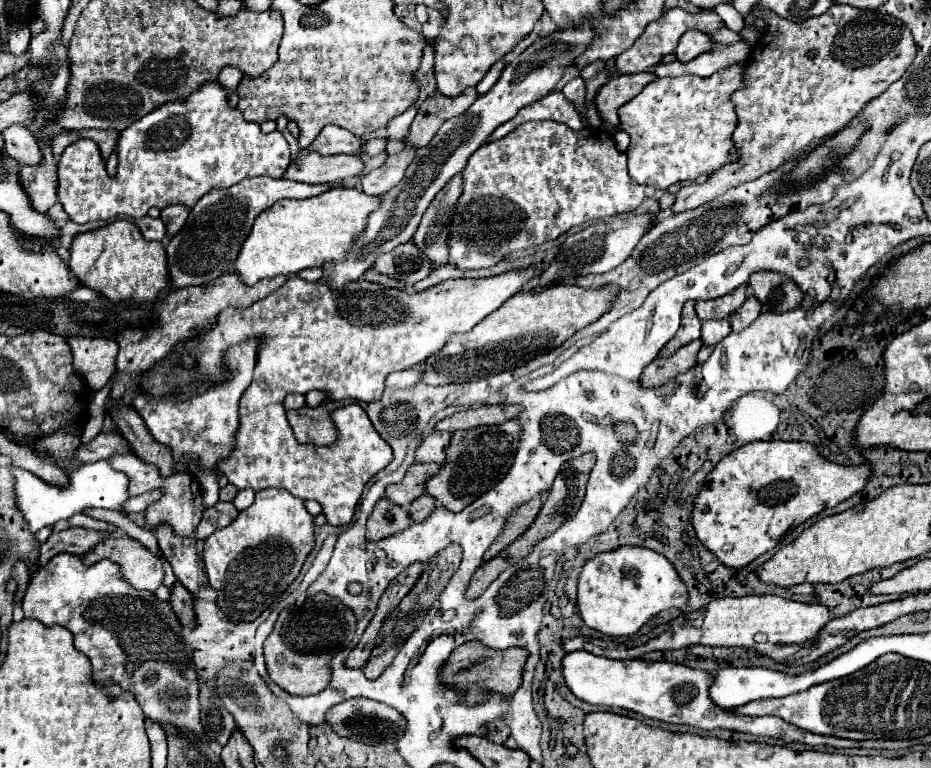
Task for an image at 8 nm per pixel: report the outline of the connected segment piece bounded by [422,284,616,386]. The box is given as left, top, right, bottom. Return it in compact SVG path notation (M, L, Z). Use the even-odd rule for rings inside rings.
M554 284L540 292L524 290L508 298L496 312L484 318L468 334L452 334L442 350L434 352L422 368L430 374L422 382L444 386L450 382L472 382L504 370L524 366L526 362L558 348L580 328L598 320L616 296L616 288L584 290L580 286Z

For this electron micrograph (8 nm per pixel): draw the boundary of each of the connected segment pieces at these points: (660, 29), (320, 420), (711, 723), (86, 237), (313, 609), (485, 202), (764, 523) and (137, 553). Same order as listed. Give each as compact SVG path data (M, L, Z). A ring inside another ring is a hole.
M672 8L672 10L668 10L660 20L650 22L650 24L646 26L644 34L642 34L626 52L622 52L622 54L616 58L616 72L618 72L618 74L650 72L650 70L654 70L654 66L660 64L662 56L672 54L672 52L676 50L676 44L678 44L680 36L682 36L686 30L698 28L698 30L710 34L710 32L714 32L714 30L720 28L720 26L724 26L724 22L722 22L720 16L718 16L716 12L712 12L712 10L702 10L702 12L698 12L698 14L690 14L690 12L686 12L686 10Z
M304 406L300 410L288 410L286 412L290 428L300 444L316 444L316 446L326 446L336 440L338 432L336 426L330 420L330 412L326 406Z
M586 650L568 652L562 660L562 674L570 692L588 702L600 706L618 706L642 714L646 718L662 720L668 724L688 724L700 730L732 730L732 732L748 732L756 736L770 736L784 742L802 742L810 746L834 746L834 748L886 748L898 750L906 748L914 742L898 742L898 740L842 740L828 738L812 732L804 732L780 718L748 718L748 716L732 716L732 712L720 712L720 708L712 708L712 700L708 700L708 684L712 684L712 676L704 670L694 670L676 662L644 662L644 660L612 660L604 656L590 654Z
M116 220L98 230L76 236L70 248L70 256L70 270L80 280L80 284L100 292L112 304L152 304L166 298L168 294L170 276L162 242L144 240L138 226L128 220Z
M316 594L312 598L306 598L300 608L282 610L274 632L264 642L266 668L272 682L276 682L288 694L296 696L310 696L322 692L330 680L328 664L332 656L352 644L354 632L356 618L352 610L328 594Z
M544 120L544 122L524 122L522 126L518 126L516 130L512 130L508 136L496 140L496 142L488 142L488 144L482 144L468 160L464 172L462 172L462 180L464 180L464 190L456 202L456 208L454 208L454 216L450 220L450 234L448 234L448 264L460 268L460 270L476 270L476 268L492 268L496 266L500 260L504 260L510 252L514 250L526 250L530 246L538 246L538 244L544 244L544 242L550 242L550 240L556 240L560 234L568 232L572 226L578 226L578 224L584 224L588 220L608 220L612 218L614 214L622 214L622 212L630 212L634 210L636 206L640 206L640 202L646 198L644 190L646 186L642 184L636 184L630 176L628 176L628 168L626 168L626 154L620 152L614 144L614 138L612 134L606 136L606 130L602 128L584 128L580 132L564 126L564 124L558 124L558 122L550 122L550 120Z
M750 442L724 456L706 476L690 522L696 538L728 568L744 568L760 554L772 550L792 526L848 500L868 480L868 464L844 468L820 460L808 442Z
M108 536L100 540L88 554L82 556L82 562L96 564L104 558L118 564L122 578L136 590L156 592L164 580L162 560L130 536Z

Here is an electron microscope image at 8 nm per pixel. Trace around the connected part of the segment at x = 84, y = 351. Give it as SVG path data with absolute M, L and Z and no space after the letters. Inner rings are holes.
M68 338L74 372L86 380L92 392L102 390L116 370L118 344L108 338Z

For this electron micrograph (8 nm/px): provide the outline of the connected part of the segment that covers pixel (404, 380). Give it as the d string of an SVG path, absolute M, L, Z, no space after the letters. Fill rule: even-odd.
M410 368L410 370L402 370L402 372L394 372L388 376L386 386L398 386L398 388L410 388L414 384L420 382L420 372Z

